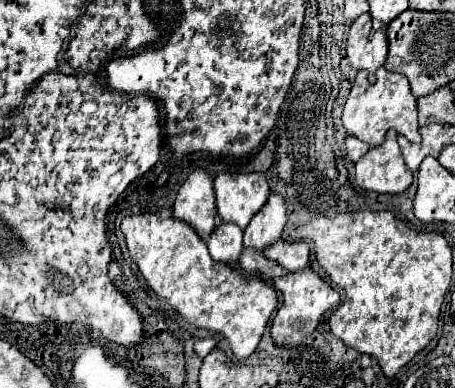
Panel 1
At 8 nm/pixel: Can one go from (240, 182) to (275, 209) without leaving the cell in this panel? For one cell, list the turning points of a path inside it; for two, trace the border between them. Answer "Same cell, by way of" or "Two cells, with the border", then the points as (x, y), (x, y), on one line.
Two cells, with the border (244, 230), (247, 228), (247, 225), (250, 225), (251, 219), (259, 212), (259, 209), (266, 205), (270, 191)

